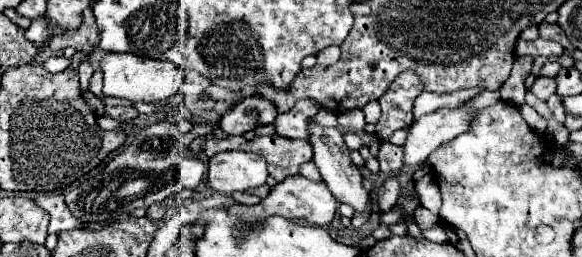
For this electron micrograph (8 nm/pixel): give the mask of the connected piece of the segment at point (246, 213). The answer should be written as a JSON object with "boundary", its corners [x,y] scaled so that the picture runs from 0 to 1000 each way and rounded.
{"boundary":[[[507,685],[507,693],[493,693],[483,716],[476,716],[462,747],[462,763],[455,778],[448,778],[445,794],[438,794],[438,802],[411,794],[411,802],[390,809],[390,825],[397,825],[400,840],[414,848],[424,872],[442,872],[445,848],[455,856],[462,840],[486,840],[486,848],[497,848],[500,864],[514,856],[514,864],[531,872],[531,879],[562,879],[576,848],[579,802],[582,802],[582,786],[576,778],[576,763],[565,747],[565,732],[555,708],[541,716],[521,685]]]}

